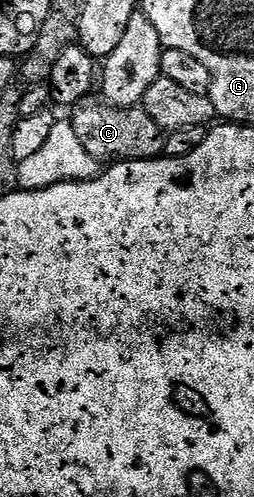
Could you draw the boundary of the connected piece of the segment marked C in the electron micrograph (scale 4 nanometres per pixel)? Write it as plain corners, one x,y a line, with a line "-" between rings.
97,101
79,105
72,115
76,136
80,136
80,144
84,144
84,148
88,148
92,156
106,164
123,160
143,162
149,158
157,158
165,151
167,132
152,120
146,110
112,106
105,101

